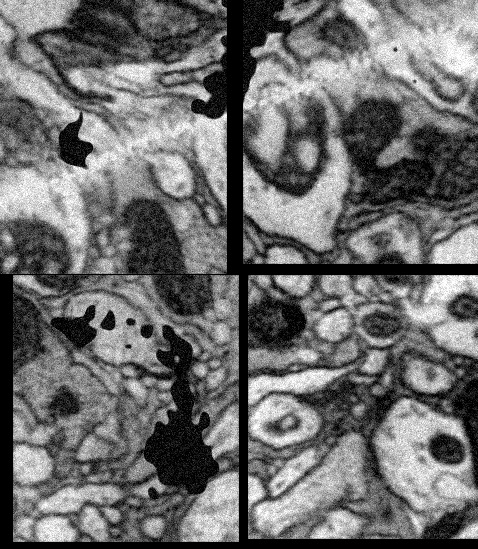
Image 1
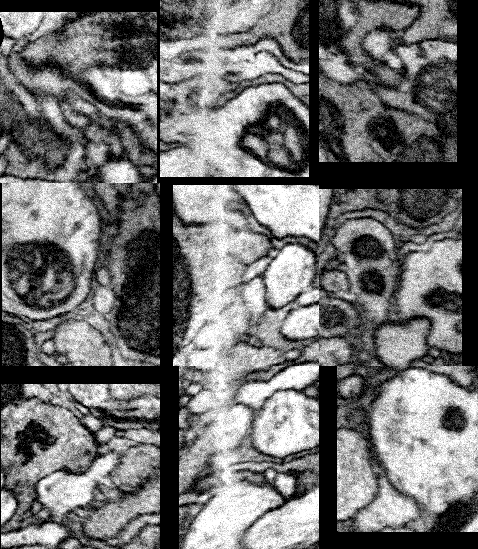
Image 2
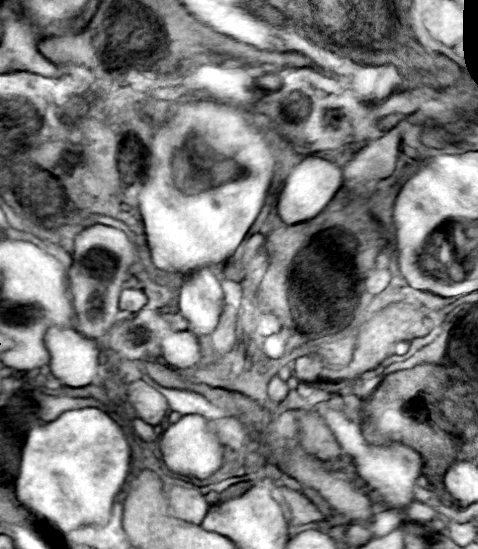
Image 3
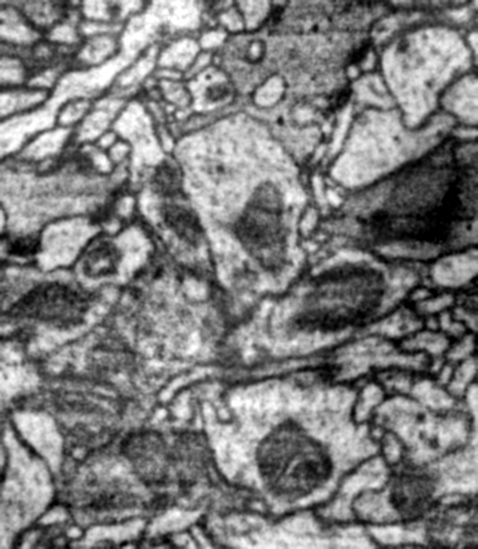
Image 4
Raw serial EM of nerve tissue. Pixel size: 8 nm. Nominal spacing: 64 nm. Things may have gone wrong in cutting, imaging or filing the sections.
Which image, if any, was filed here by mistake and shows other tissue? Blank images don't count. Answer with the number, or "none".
4

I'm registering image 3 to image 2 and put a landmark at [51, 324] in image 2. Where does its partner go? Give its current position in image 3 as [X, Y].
[432, 302]

